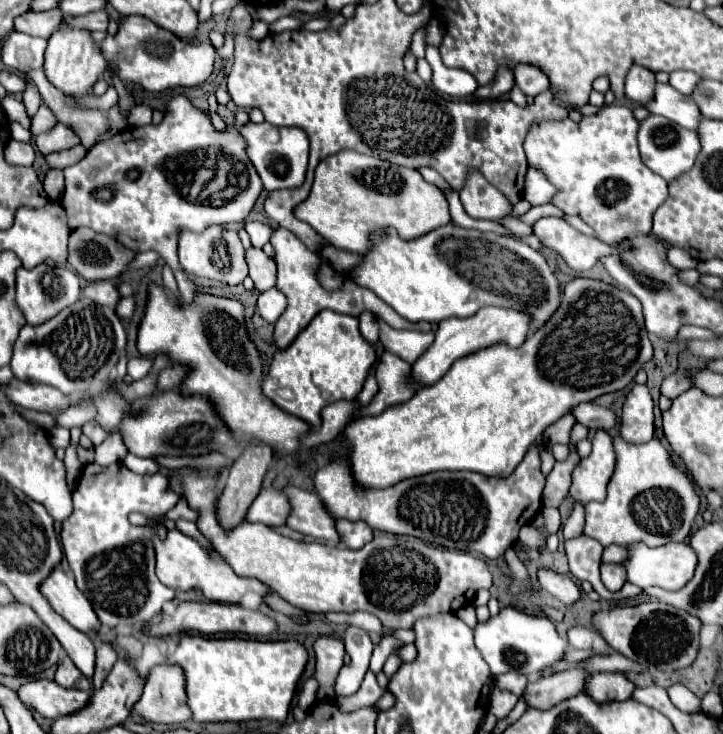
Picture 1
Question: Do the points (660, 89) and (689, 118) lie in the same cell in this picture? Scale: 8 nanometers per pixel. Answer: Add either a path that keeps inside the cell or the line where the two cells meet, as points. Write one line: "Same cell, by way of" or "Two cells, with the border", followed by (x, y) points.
Same cell, by way of (671, 106)

